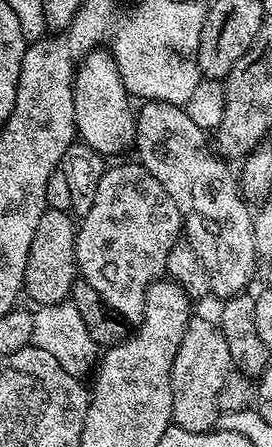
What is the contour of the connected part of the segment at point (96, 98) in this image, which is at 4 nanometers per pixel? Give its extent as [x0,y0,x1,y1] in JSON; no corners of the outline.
[75,49,136,157]

